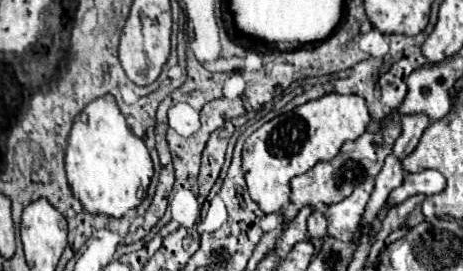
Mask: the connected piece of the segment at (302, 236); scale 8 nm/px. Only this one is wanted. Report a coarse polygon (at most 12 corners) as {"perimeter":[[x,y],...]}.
{"perimeter":[[311,207],[301,209],[281,237],[281,249],[289,253],[305,241]]}

